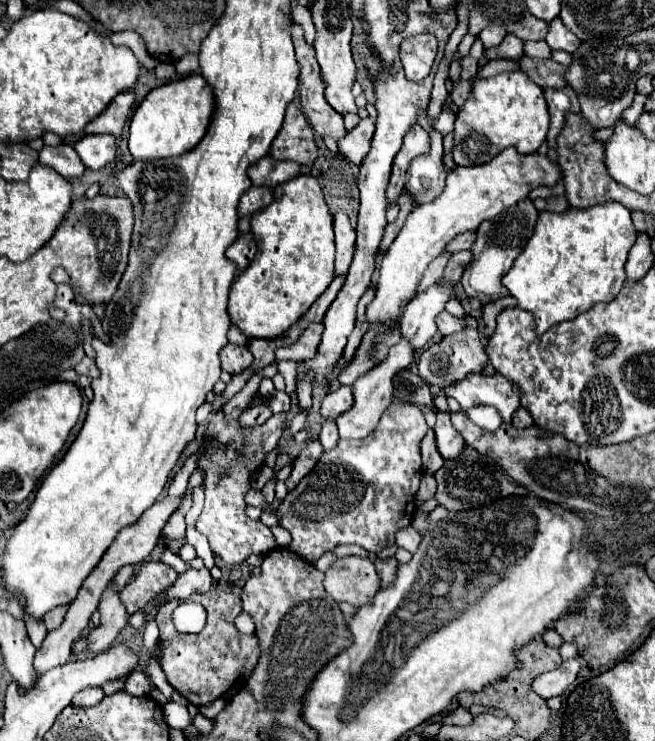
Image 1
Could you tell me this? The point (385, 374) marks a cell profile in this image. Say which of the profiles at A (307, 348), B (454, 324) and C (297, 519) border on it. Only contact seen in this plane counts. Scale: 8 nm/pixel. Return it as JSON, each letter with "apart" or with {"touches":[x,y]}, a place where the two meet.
{"A":"apart","B":"apart","C":{"touches":[372,431]}}

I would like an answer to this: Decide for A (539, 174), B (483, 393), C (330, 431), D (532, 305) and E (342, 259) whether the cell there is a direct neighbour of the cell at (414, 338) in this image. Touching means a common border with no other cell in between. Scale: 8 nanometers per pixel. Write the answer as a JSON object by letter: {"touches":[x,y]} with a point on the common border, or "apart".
{"A":{"touches":[404,308]},"B":"apart","C":"apart","D":"apart","E":"apart"}

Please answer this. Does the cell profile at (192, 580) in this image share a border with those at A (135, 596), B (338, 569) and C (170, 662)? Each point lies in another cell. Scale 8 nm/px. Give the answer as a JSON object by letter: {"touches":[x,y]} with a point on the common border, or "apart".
{"A":{"touches":[171,585]},"B":"apart","C":{"touches":[201,592]}}

